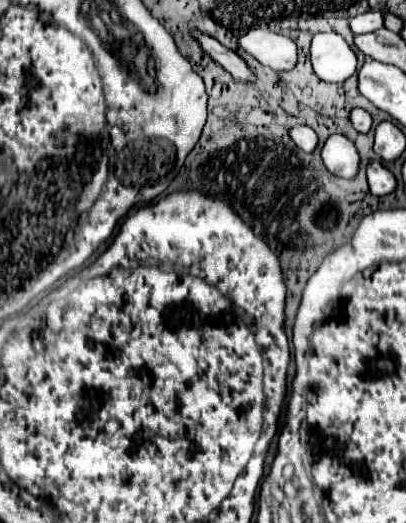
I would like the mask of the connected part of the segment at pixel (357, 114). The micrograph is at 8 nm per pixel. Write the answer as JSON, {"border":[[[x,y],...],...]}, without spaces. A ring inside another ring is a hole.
{"border":[[[353,109],[353,111],[351,111],[351,123],[353,123],[353,127],[355,127],[357,131],[369,133],[373,119],[371,119],[371,115],[369,115],[365,109]]]}

